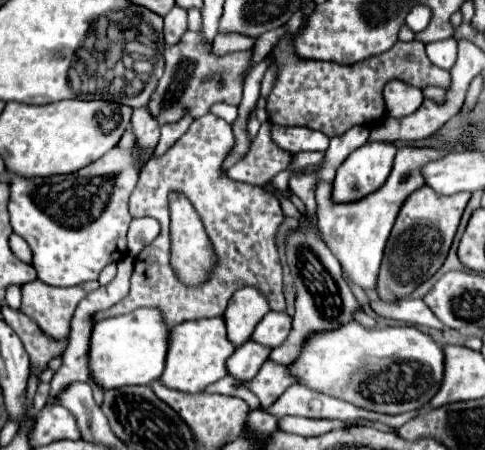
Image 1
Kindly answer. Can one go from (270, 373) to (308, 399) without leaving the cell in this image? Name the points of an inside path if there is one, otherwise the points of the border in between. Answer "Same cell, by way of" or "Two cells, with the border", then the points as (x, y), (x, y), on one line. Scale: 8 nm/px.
Two cells, with the border (261, 407), (271, 406), (287, 388), (300, 385)

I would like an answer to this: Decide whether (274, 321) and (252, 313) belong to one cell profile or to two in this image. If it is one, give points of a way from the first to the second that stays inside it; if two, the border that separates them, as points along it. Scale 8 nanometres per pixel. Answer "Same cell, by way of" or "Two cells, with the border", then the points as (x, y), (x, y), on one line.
Two cells, with the border (251, 339), (251, 336), (253, 335), (253, 332), (255, 331), (257, 324), (259, 324), (259, 322), (261, 322), (261, 320), (271, 311)

